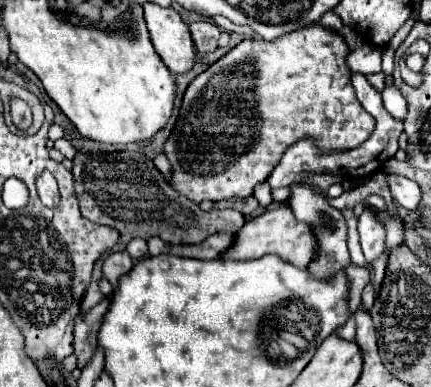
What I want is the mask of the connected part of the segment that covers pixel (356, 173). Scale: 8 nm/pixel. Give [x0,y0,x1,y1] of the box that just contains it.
[269,74,403,192]

